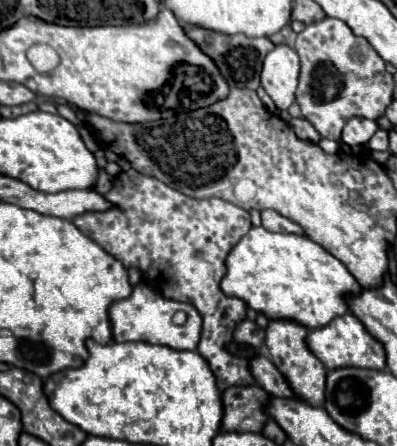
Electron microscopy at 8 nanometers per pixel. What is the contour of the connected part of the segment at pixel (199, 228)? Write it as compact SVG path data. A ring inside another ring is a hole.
M128 170L128 172L118 174L114 180L114 186L106 194L106 198L116 204L114 210L90 212L90 214L76 216L74 224L84 234L92 236L108 254L122 260L124 266L140 268L144 282L150 284L154 290L158 290L166 298L184 300L184 302L190 302L196 306L196 310L204 318L198 352L208 360L220 390L226 390L230 386L252 386L256 380L250 372L250 362L244 358L232 356L226 348L232 342L232 332L234 332L236 324L246 316L246 304L240 298L226 296L220 288L220 282L226 276L226 256L242 240L242 236L248 234L248 230L252 228L250 214L244 208L240 208L232 202L226 202L222 198L204 198L204 200L190 198L190 196L166 186L164 182L144 176L136 170ZM198 250L202 252L202 256L194 254Z

